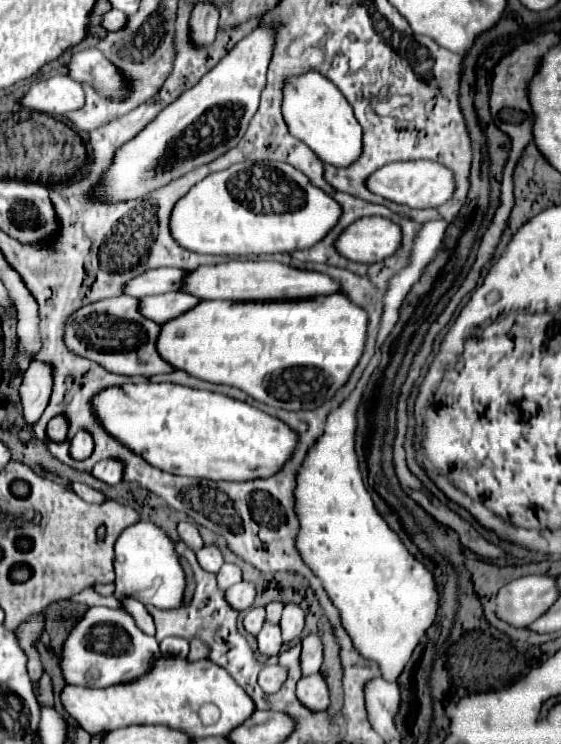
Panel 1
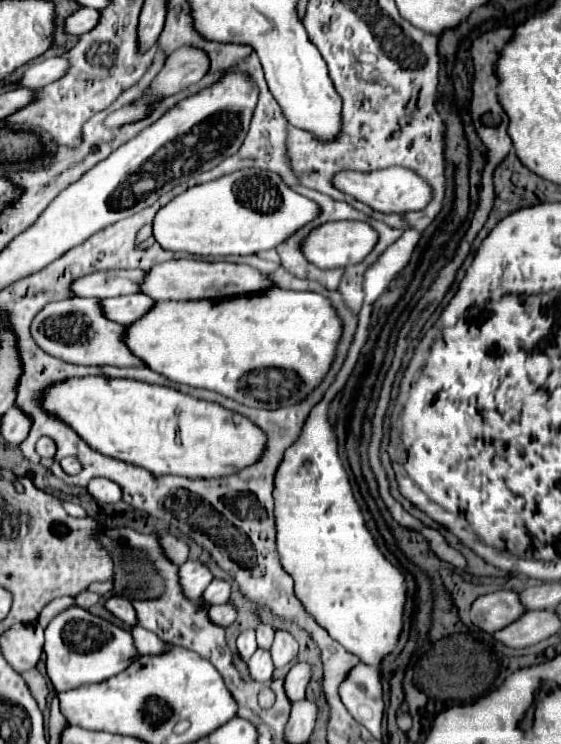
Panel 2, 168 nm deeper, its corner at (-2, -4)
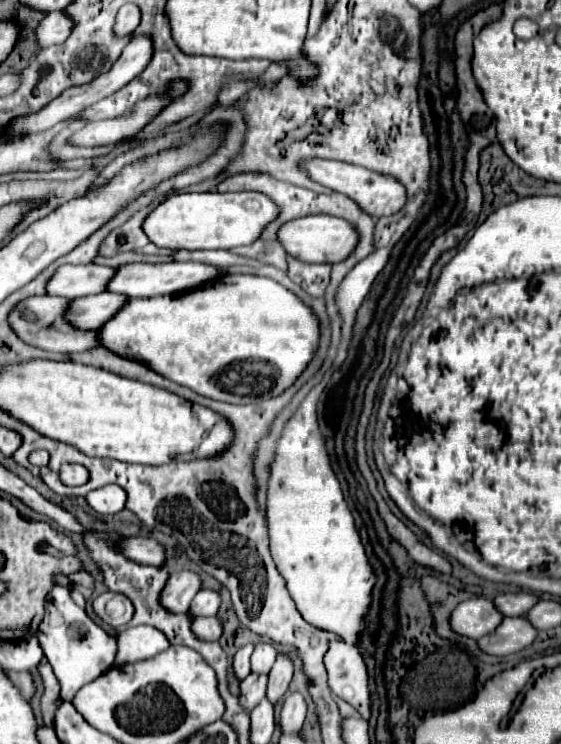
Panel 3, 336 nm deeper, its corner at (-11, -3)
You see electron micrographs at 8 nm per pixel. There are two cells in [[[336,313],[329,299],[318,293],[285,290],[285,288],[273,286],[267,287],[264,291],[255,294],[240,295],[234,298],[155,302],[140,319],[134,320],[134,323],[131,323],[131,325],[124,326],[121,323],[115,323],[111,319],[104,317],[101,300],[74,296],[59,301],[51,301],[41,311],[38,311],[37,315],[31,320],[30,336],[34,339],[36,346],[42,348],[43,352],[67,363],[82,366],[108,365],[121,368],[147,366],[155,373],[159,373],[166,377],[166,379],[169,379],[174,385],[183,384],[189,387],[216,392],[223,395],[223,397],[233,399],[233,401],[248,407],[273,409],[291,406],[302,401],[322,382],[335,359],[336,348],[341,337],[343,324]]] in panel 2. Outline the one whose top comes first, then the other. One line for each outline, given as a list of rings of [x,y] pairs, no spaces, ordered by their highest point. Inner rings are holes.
[[[267,287],[264,291],[255,294],[240,295],[234,298],[198,299],[173,302],[155,302],[149,311],[146,311],[138,320],[131,325],[125,326],[122,341],[138,359],[141,359],[145,366],[169,379],[172,384],[183,384],[202,390],[216,392],[223,397],[233,399],[240,404],[253,408],[280,408],[291,406],[302,401],[322,382],[323,378],[331,368],[335,359],[336,348],[341,337],[342,322],[336,310],[327,297],[318,293],[285,290],[285,288]]]
[[[69,297],[47,303],[30,325],[30,336],[43,352],[62,361],[82,366],[145,367],[145,363],[131,354],[122,341],[125,326],[106,319],[101,300]]]

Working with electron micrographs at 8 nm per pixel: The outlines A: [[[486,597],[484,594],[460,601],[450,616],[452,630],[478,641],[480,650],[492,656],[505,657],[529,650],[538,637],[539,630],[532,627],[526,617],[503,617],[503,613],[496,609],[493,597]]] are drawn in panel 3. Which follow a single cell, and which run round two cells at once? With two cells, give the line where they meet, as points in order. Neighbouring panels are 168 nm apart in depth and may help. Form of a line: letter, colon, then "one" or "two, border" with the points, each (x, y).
A: two, border (504, 617), (498, 626), (478, 641)

